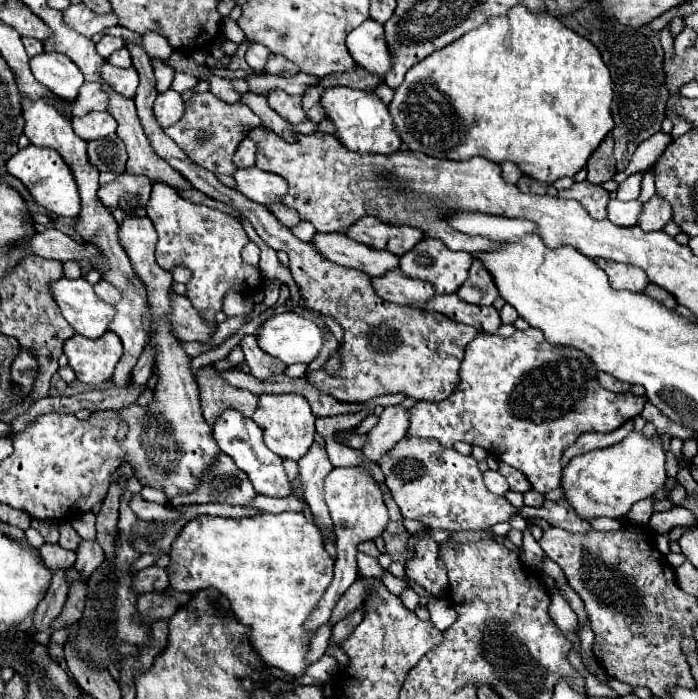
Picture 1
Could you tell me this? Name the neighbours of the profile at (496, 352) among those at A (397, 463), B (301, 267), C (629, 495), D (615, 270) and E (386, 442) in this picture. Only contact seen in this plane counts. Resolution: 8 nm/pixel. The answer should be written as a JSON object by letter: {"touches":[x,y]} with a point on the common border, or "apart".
{"A":{"touches":[429,439]},"B":{"touches":[458,376]},"C":{"touches":[561,476]},"D":"apart","E":{"touches":[408,422]}}

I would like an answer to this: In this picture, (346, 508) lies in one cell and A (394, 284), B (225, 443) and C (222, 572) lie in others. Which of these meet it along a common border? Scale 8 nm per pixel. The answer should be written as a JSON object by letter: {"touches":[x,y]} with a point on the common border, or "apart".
{"A":"apart","B":"apart","C":{"touches":[320,600]}}

